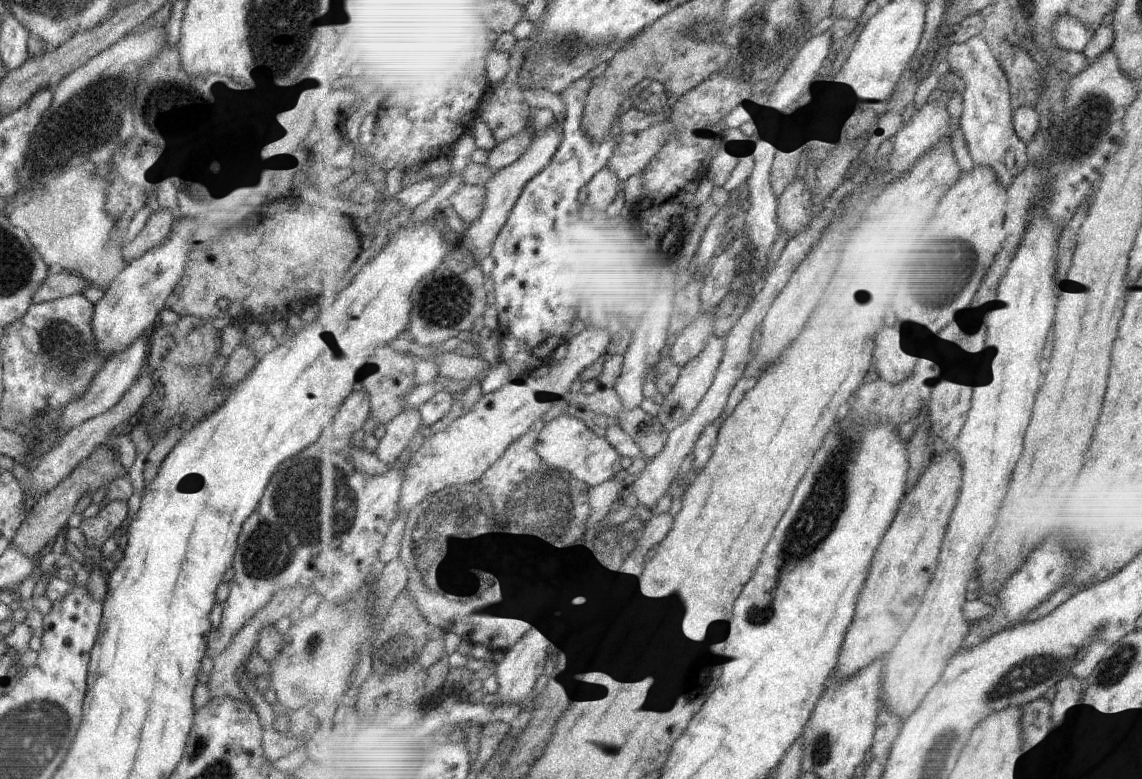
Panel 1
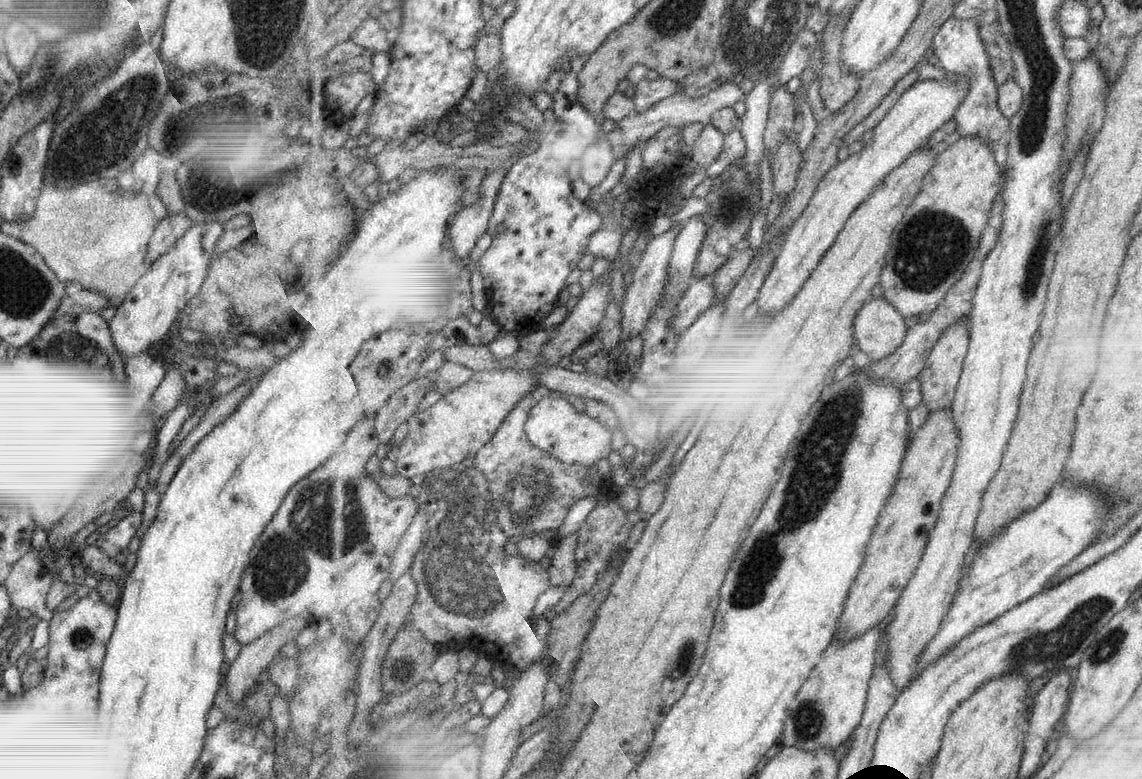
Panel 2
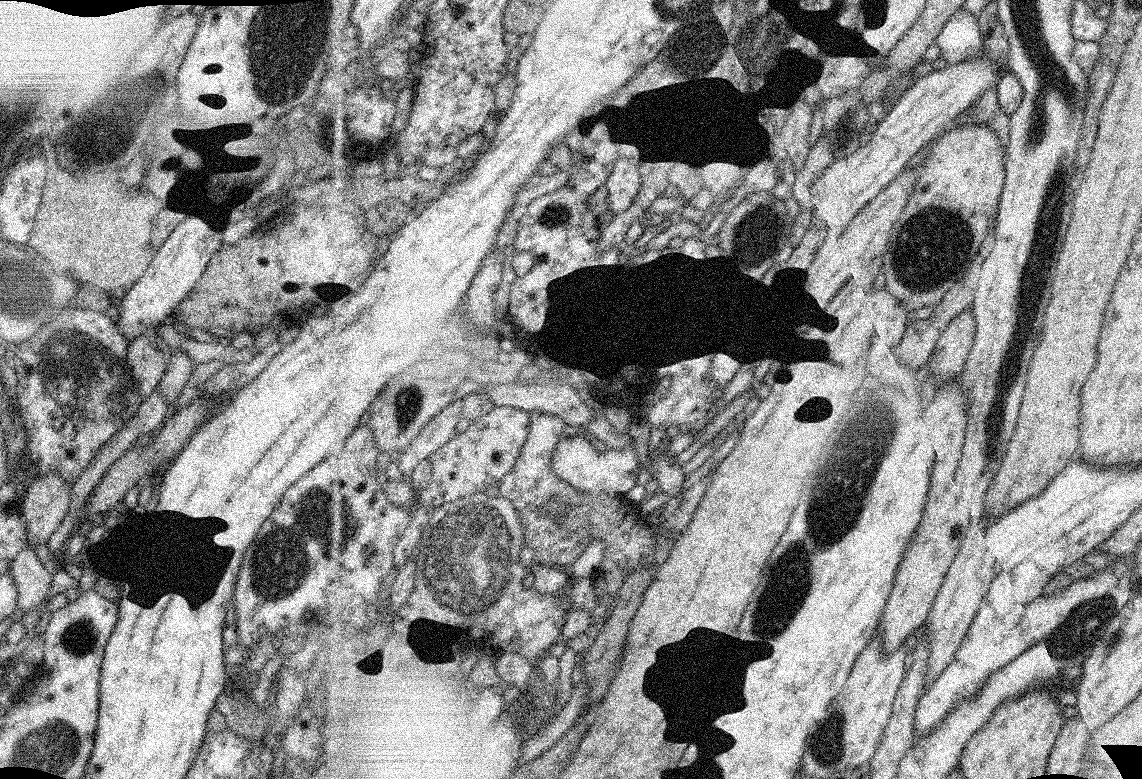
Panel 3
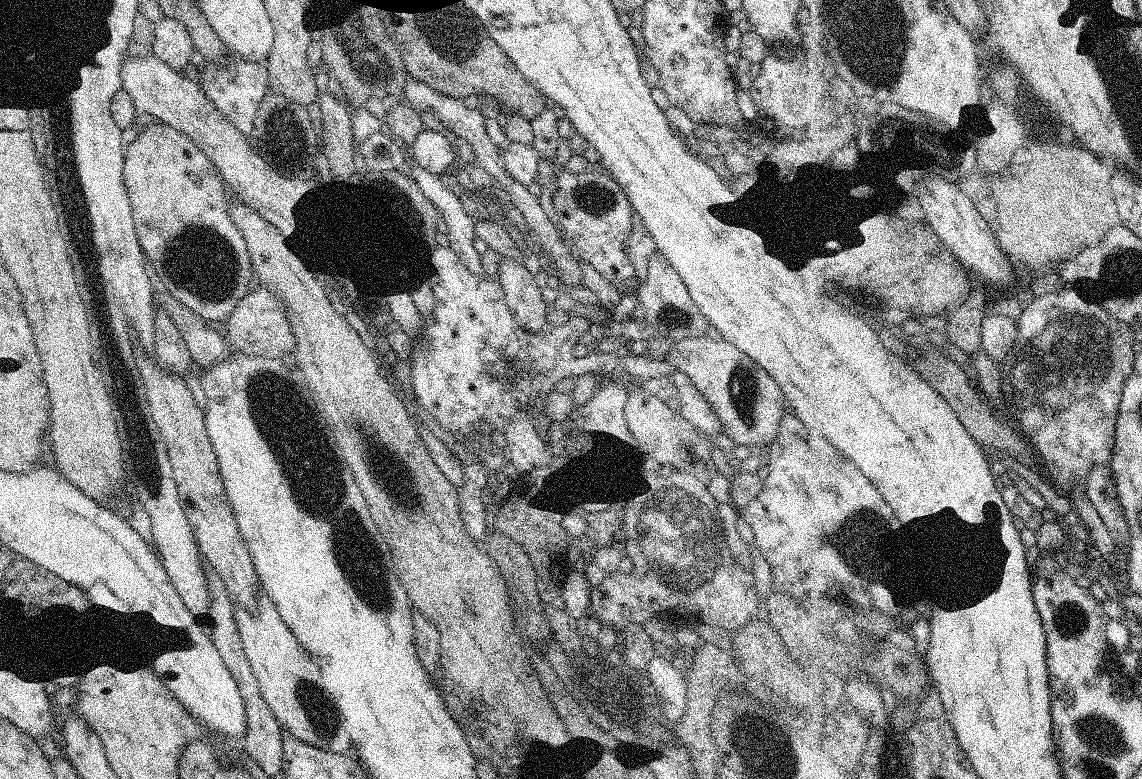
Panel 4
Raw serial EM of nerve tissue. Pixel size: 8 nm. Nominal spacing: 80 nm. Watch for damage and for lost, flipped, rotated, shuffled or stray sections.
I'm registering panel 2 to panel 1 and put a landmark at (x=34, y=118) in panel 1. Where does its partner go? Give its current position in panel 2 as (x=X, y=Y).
(x=45, y=135)

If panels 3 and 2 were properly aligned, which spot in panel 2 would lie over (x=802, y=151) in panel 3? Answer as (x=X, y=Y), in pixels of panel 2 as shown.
(x=800, y=151)

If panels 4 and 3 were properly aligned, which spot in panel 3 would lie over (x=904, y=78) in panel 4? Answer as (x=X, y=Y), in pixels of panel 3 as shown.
(x=246, y=95)

